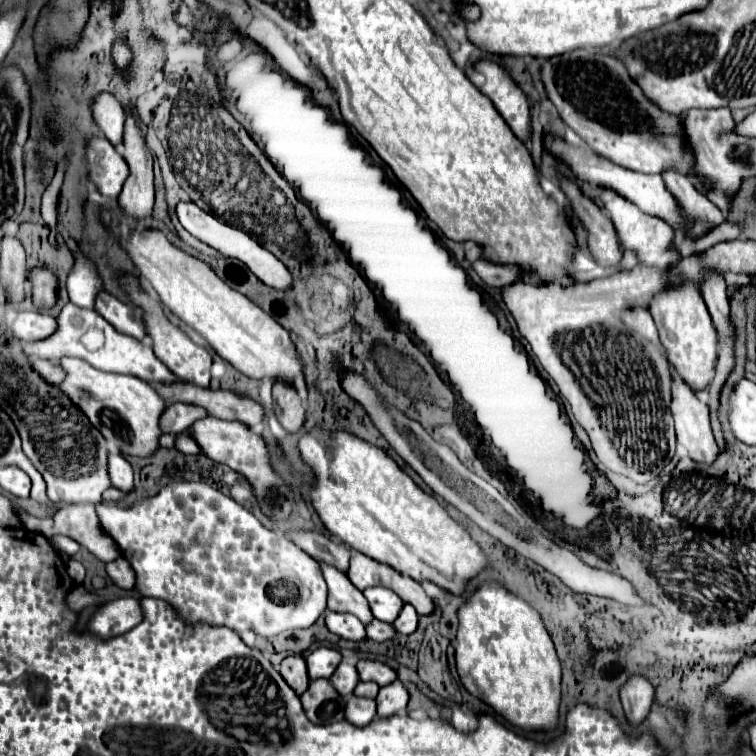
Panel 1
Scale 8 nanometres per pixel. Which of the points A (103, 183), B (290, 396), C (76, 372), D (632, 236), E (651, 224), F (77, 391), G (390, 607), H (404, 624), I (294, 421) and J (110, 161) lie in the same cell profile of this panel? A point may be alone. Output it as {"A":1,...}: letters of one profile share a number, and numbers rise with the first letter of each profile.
{"A":1,"B":2,"C":3,"D":4,"E":4,"F":3,"G":5,"H":6,"I":2,"J":1}

